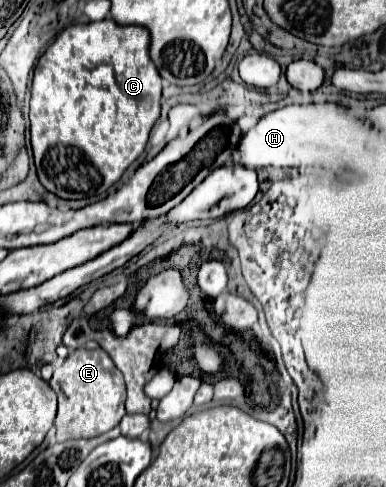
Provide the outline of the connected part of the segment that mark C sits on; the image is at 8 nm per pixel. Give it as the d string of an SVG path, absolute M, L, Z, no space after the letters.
M105 18L99 22L89 22L89 24L75 24L75 26L65 28L55 38L55 42L45 50L45 54L39 58L39 62L35 66L33 84L31 84L31 108L29 108L31 146L33 146L37 176L39 176L41 184L59 198L79 200L79 198L91 198L91 196L105 194L145 150L149 132L151 132L155 120L159 118L159 98L161 98L161 76L149 58L149 30L145 30L143 26L121 26L111 18Z

